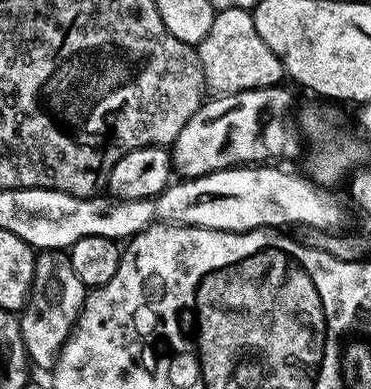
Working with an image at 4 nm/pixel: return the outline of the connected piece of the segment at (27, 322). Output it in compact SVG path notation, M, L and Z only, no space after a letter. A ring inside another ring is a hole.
M65 250L42 251L34 260L34 280L25 307L20 312L22 340L29 362L38 367L53 368L58 352L66 344L86 303L88 289L76 277L72 261Z

